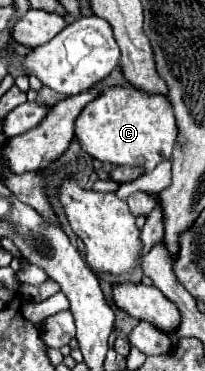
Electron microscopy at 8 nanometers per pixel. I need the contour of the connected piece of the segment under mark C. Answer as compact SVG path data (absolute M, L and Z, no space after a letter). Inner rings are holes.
M108 86L98 94L98 98L88 102L76 118L74 138L86 154L100 162L110 162L114 166L142 166L148 172L162 160L170 160L176 146L176 120L172 104L162 96L148 96L132 86Z

